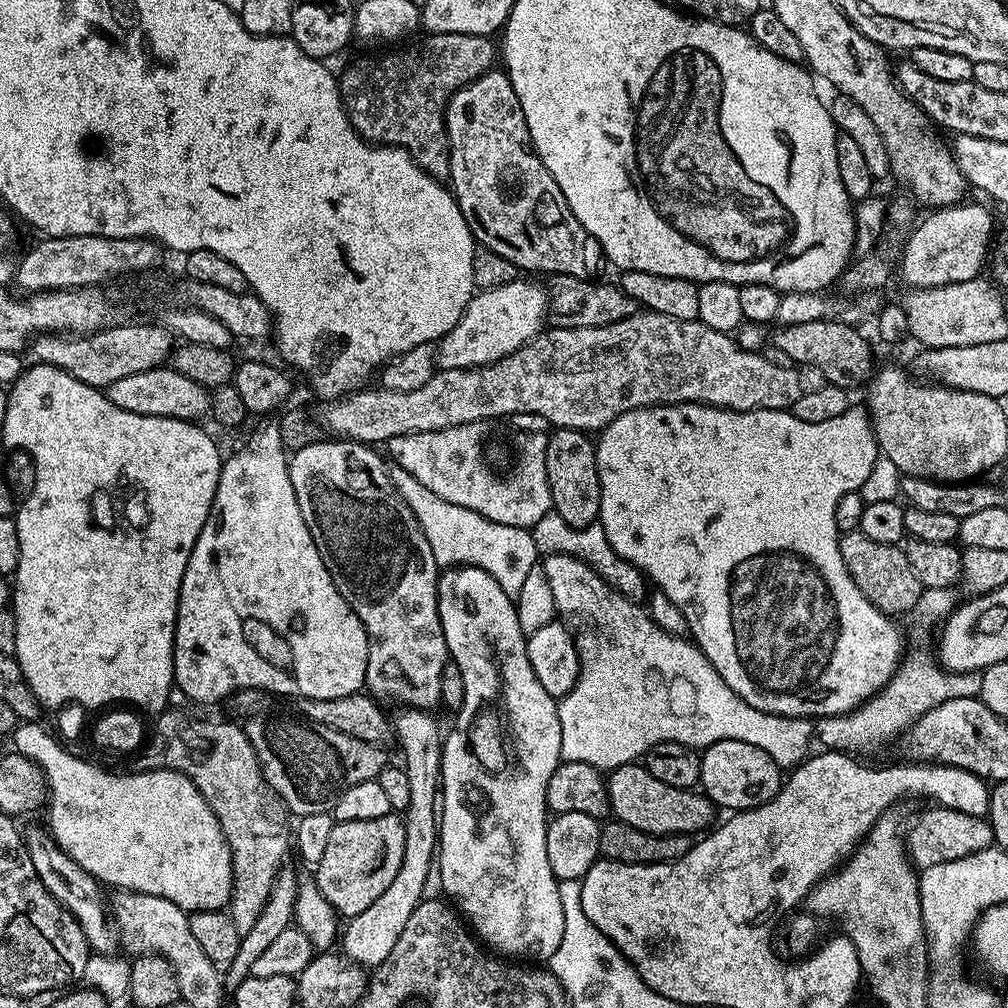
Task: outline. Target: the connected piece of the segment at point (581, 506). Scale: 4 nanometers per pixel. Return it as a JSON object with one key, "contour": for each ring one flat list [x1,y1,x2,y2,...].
{"contour":[[553,427,547,433,546,442,546,475,549,479,552,509,562,516,570,527,584,528,597,523,600,519,600,483,598,482,598,466,596,465,596,445,589,433,579,428]]}

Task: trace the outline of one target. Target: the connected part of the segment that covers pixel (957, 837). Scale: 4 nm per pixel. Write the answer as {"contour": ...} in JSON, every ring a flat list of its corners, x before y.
{"contour":[[930,806,926,812,920,812,908,824,906,828,906,851,908,859,912,861,917,869,923,870,930,866,938,866,938,862,954,862,958,858,966,858,975,852,981,852,993,847,992,826,987,819,974,814,962,814,953,808,942,808]]}

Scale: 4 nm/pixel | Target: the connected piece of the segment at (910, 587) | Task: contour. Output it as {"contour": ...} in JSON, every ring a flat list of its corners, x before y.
{"contour":[[860,531,845,532,840,537,840,549,842,550,842,562,854,578,858,590,866,594,866,598,878,610,882,610,888,616,900,618,900,615,911,613,920,596,920,583,910,566,910,558,906,558,903,547,900,544,887,544,886,542,874,542,866,538,866,534]]}

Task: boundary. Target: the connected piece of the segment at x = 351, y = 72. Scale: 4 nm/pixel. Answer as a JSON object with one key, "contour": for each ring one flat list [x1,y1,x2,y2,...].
{"contour":[[428,34,423,37,417,44,409,46,405,52,388,52,385,56,376,56,373,60,360,60,357,64,352,64,344,72,344,77,339,77,340,98,344,102,344,108,348,112,348,121,356,128,356,133,368,141,373,146,391,146,406,150,412,156,412,161,420,167,423,172,436,177,437,180,444,182,448,180,448,135,444,129,444,109,448,107,448,100,460,88,466,87,471,80,477,80,482,73,489,71,492,64,497,63,498,48,495,43,487,36,471,36,470,34]]}

